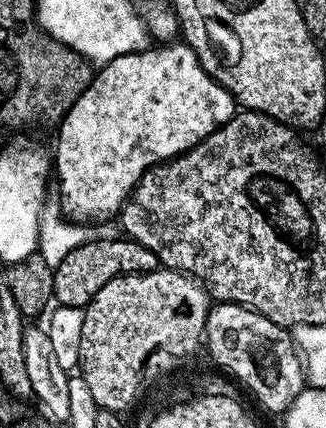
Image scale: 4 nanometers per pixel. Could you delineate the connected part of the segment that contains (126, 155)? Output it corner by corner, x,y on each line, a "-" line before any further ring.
182,41
155,45
109,61
94,72
91,84
58,124
59,140
53,152
53,171
56,176
59,174
57,195
62,210
75,221
103,221
114,216
150,167
166,163
196,147
236,114
237,104
233,96
205,73
193,49

